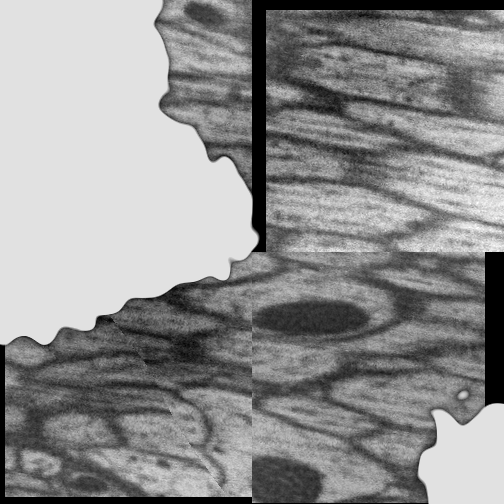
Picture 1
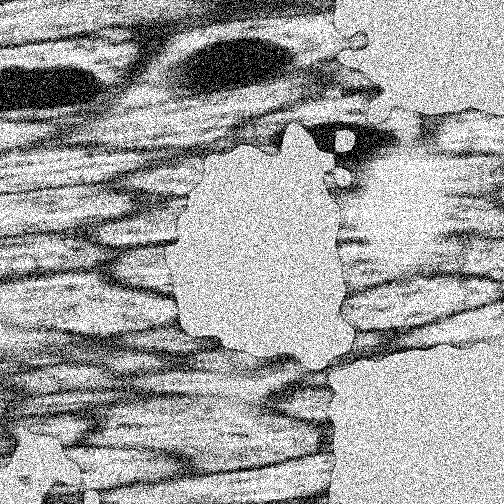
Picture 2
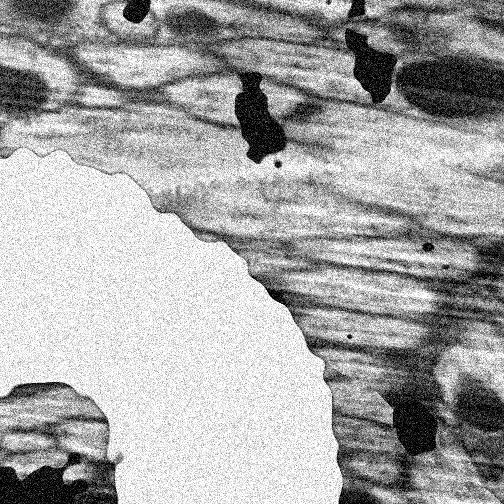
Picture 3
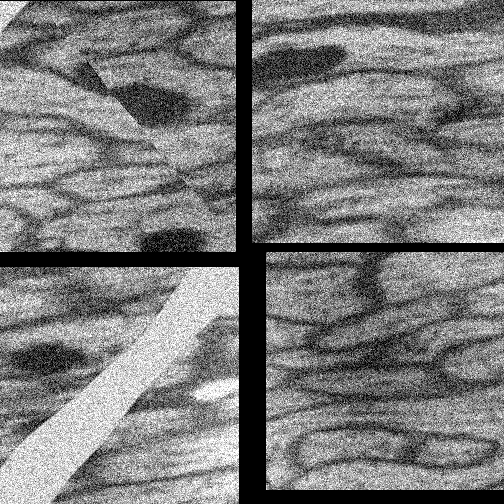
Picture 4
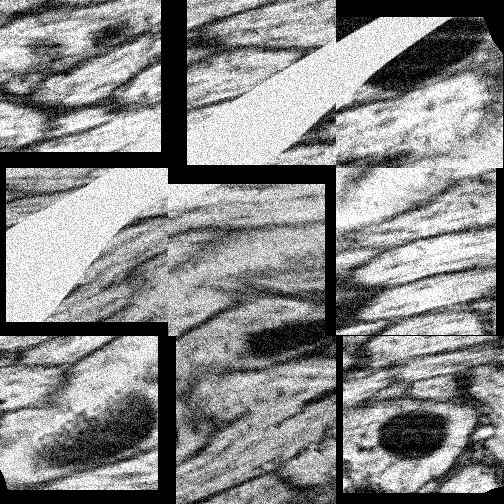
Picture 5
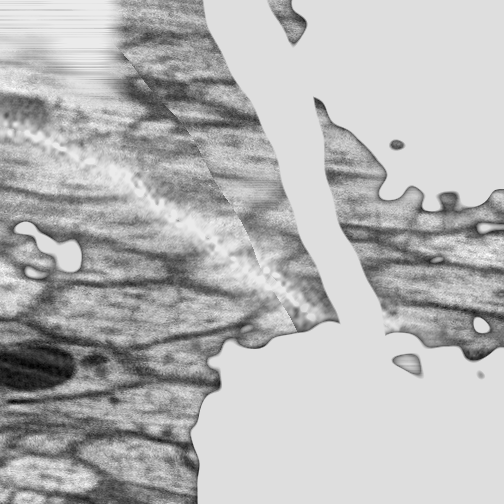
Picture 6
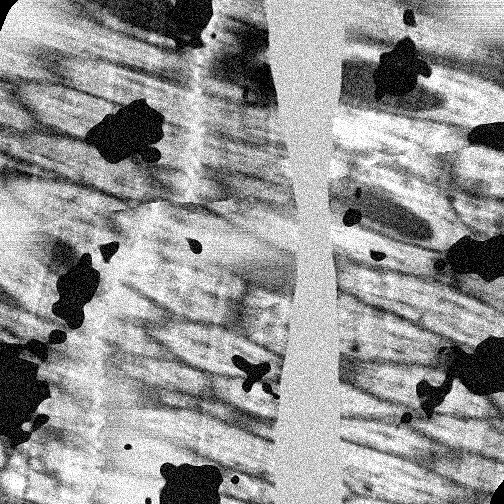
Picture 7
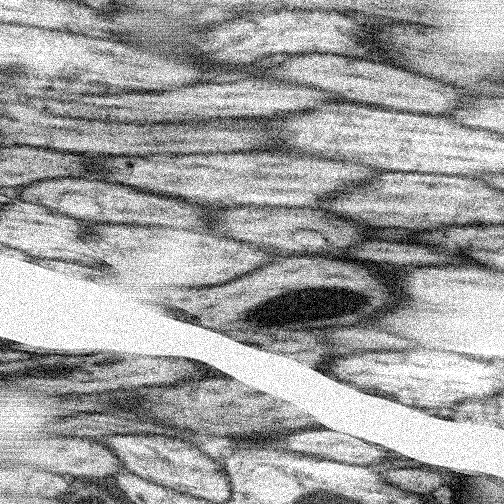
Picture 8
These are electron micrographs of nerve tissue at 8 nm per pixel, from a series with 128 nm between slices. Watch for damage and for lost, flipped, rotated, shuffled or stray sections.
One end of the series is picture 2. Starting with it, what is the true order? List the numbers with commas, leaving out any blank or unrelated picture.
2, 7, 4, 1, 8, 6, 5, 3

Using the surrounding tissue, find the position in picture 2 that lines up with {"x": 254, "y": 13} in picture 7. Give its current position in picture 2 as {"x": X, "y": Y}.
{"x": 168, "y": 13}

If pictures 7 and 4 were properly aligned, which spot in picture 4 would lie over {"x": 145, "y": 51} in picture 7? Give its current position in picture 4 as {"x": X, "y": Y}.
{"x": 60, "y": 392}

